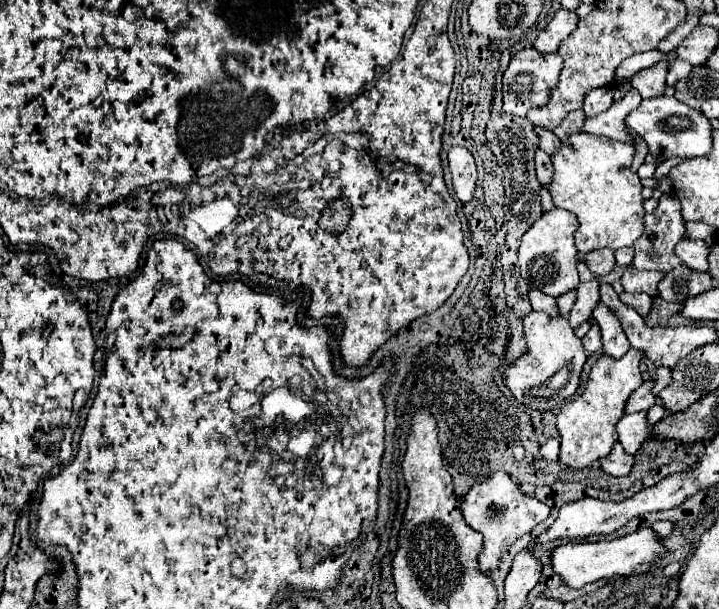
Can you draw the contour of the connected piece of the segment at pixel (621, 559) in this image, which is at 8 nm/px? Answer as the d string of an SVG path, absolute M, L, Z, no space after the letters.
M639 529L635 533L629 533L619 539L611 541L597 541L597 543L565 543L549 551L551 565L555 575L561 577L561 581L573 589L579 589L587 583L595 583L599 579L609 579L613 575L629 577L647 573L659 557L665 555L665 549L655 535L653 529Z

